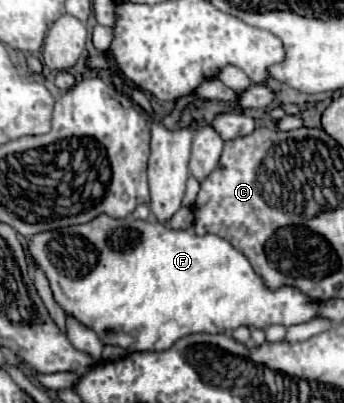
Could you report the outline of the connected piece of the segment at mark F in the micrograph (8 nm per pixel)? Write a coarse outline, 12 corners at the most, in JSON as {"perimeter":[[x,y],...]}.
{"perimeter":[[99,215],[29,253],[103,345],[307,323],[217,235]]}

